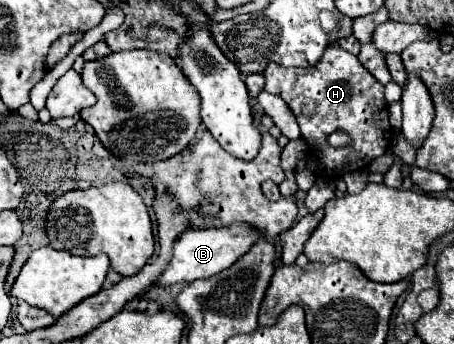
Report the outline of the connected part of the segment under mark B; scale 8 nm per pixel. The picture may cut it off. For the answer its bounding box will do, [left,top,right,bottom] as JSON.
[155,225,257,287]

